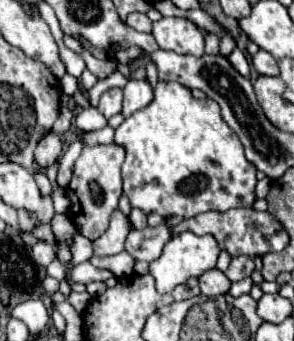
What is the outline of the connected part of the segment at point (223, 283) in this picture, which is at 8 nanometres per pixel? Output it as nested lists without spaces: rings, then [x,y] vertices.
[[[218,269],[206,271],[204,275],[200,275],[198,281],[200,281],[202,295],[206,295],[210,299],[228,293],[228,289],[230,289],[230,279],[222,271],[218,271]]]

